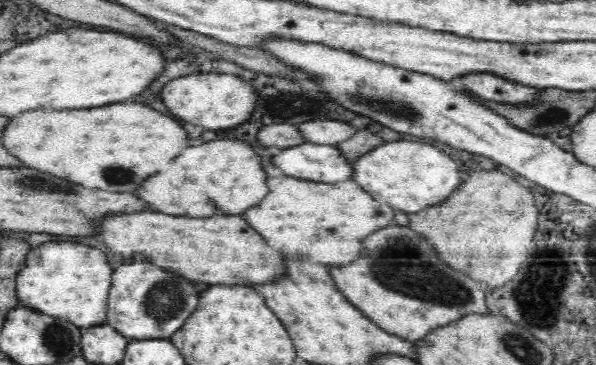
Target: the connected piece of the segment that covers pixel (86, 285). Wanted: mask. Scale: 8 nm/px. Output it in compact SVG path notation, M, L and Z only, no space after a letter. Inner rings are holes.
M69 241L40 244L28 255L22 271L16 281L17 293L20 296L19 305L35 308L39 312L49 311L49 315L61 315L84 329L105 321L107 315L107 299L112 286L114 269L109 267L109 259L101 249L89 247L83 243L69 243Z

